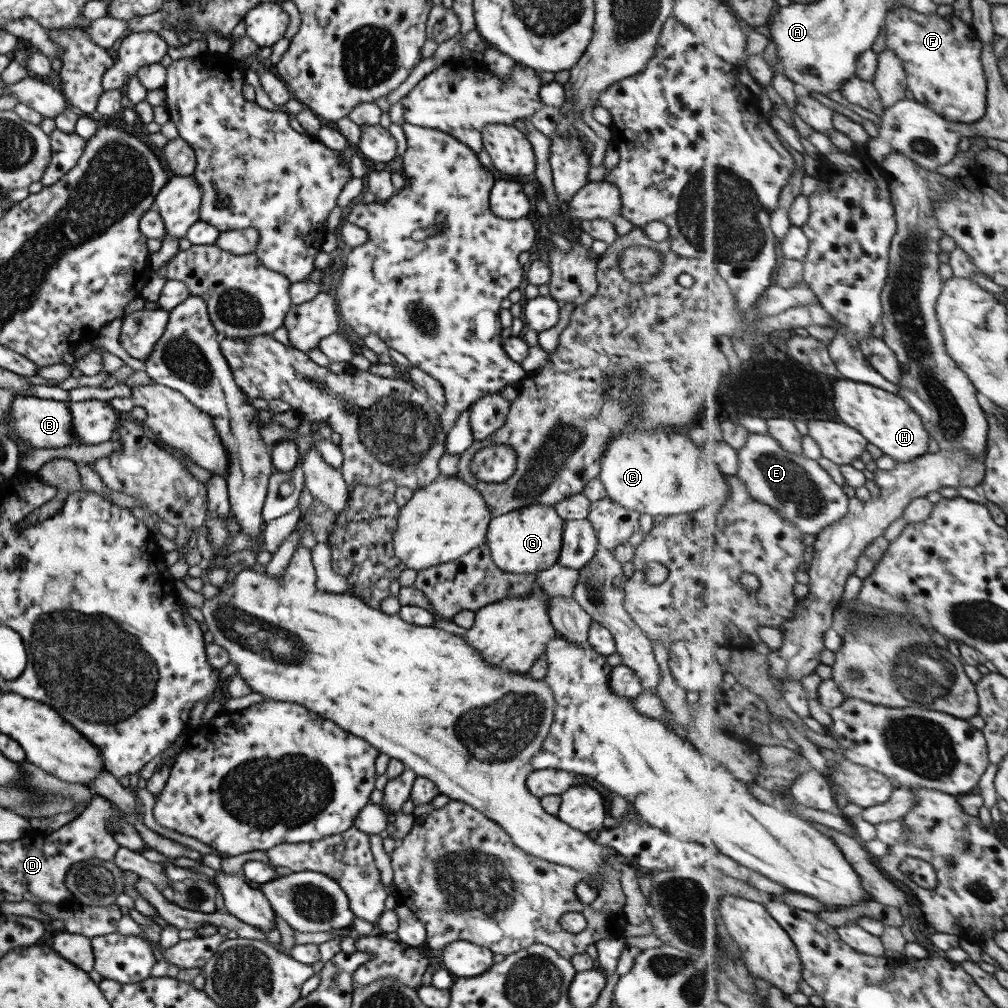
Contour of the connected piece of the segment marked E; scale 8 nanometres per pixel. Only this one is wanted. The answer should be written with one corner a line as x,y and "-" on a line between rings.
752,433
748,443
739,450
741,467
737,476
746,482
749,490
759,501
772,505
788,519
792,521
800,531
813,536
820,536
832,524
837,523
850,512
851,497
845,488
834,481
834,476
822,466
819,459
814,460
798,453
790,452
785,446
771,434

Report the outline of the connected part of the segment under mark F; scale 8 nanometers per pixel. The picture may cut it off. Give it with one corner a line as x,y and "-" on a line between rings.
912,8
896,9
887,19
887,44
904,60
909,72
909,90
918,101
929,105
948,120
958,122
978,122
988,110
988,76
985,69
985,44
974,24
953,15
942,17
940,14
920,14

